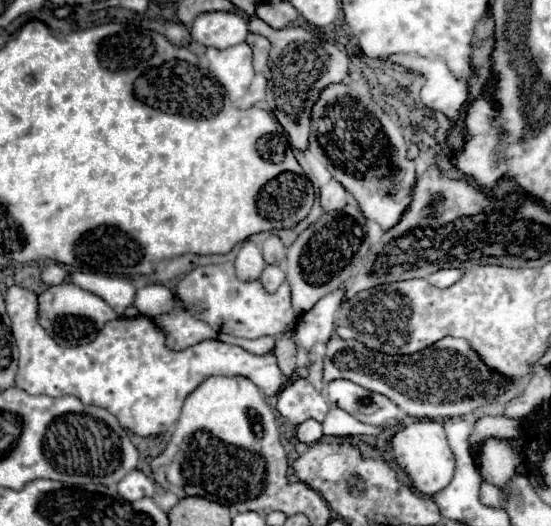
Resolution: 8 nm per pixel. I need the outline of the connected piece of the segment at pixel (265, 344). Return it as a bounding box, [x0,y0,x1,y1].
[218,334,274,354]

